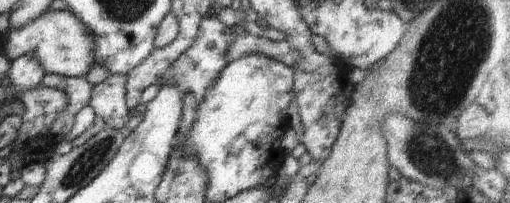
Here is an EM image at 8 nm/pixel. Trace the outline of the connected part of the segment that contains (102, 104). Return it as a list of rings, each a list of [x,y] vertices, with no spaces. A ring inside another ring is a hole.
[[[110,74],[103,82],[93,86],[89,103],[106,125],[118,131],[126,127],[130,113],[125,98],[126,80],[126,74]]]

